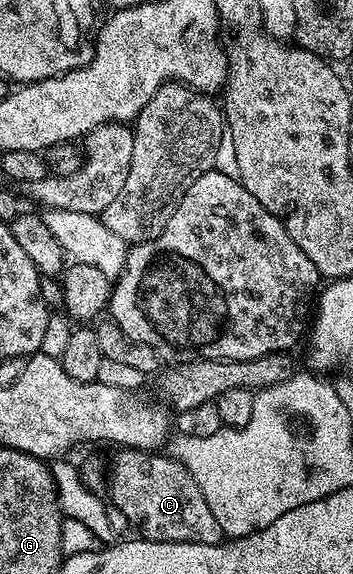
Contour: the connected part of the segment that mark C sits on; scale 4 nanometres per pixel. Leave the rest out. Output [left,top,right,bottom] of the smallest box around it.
[109,449,225,545]

